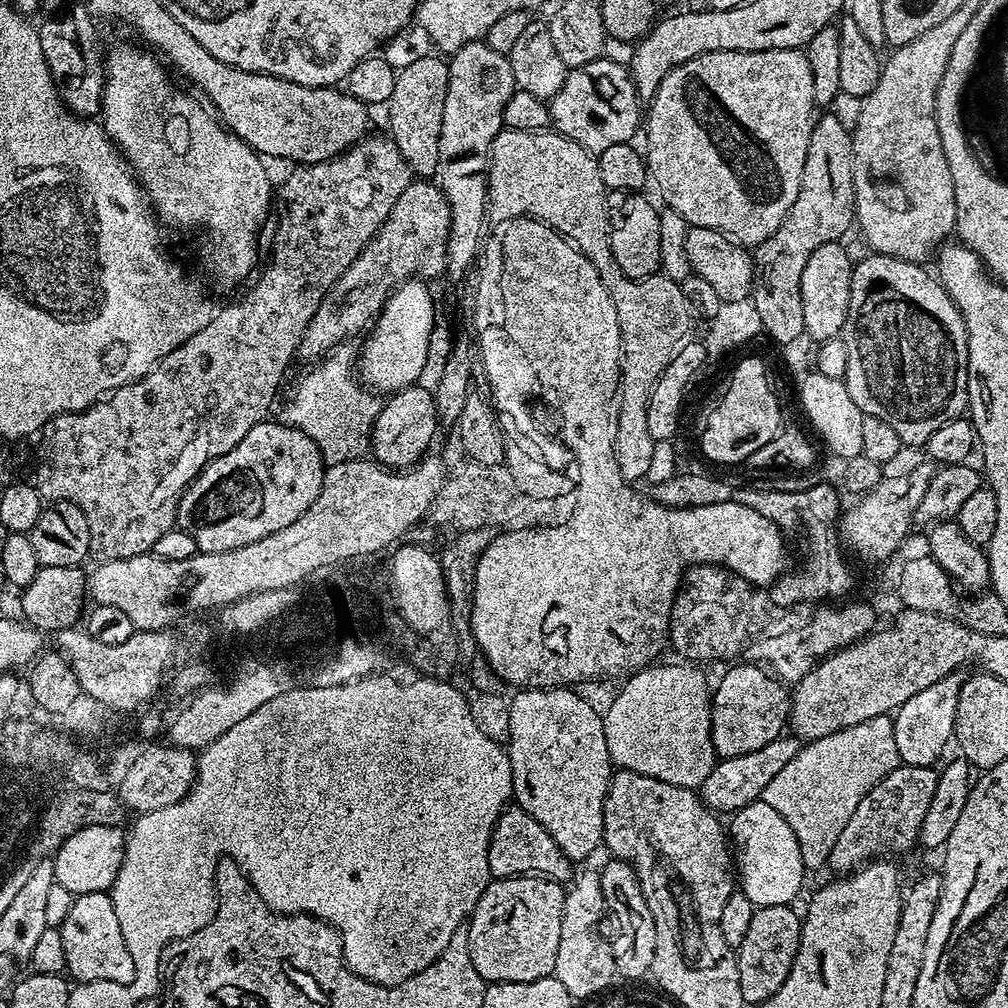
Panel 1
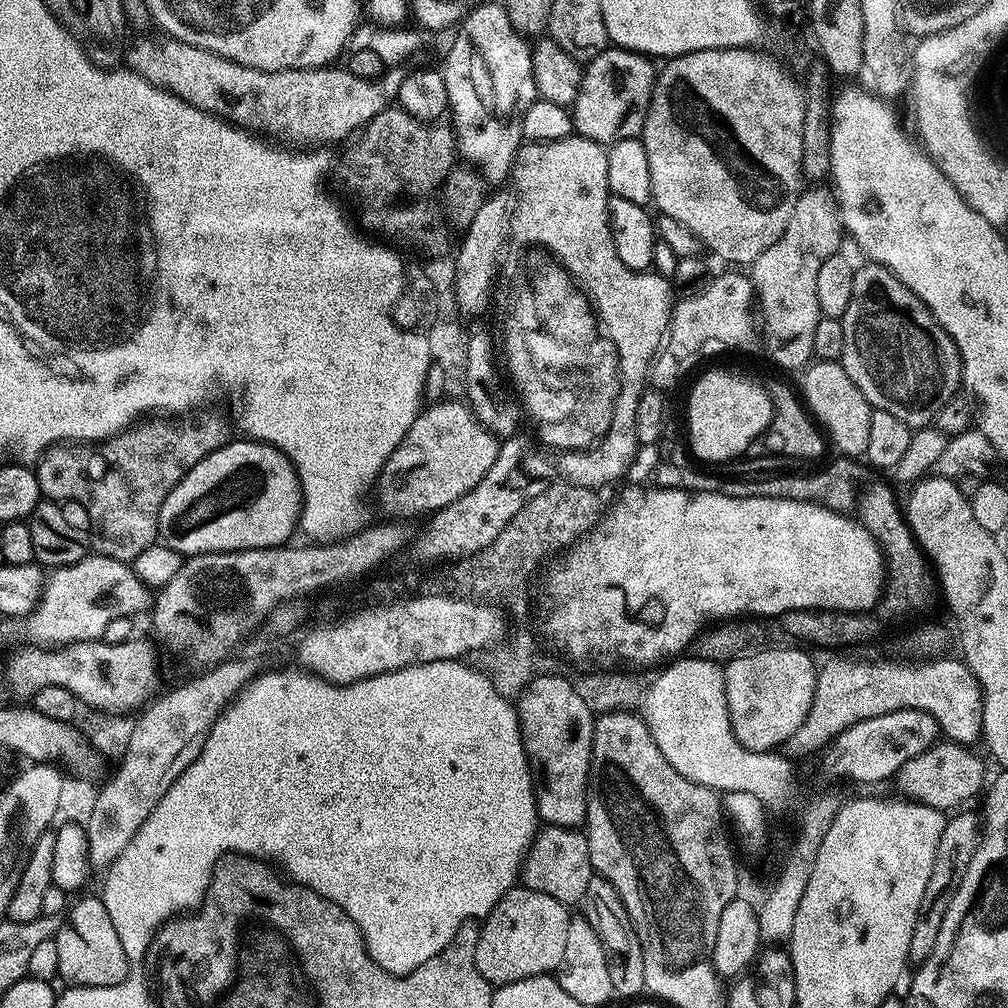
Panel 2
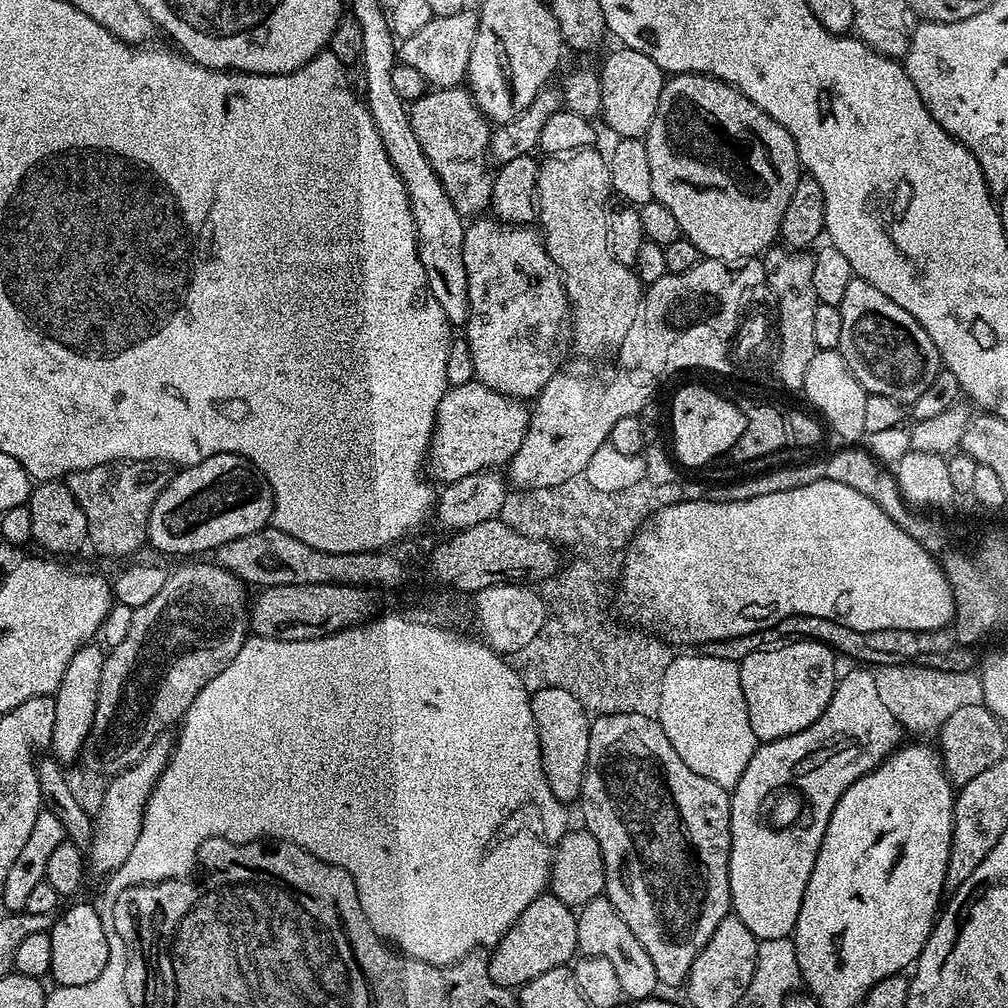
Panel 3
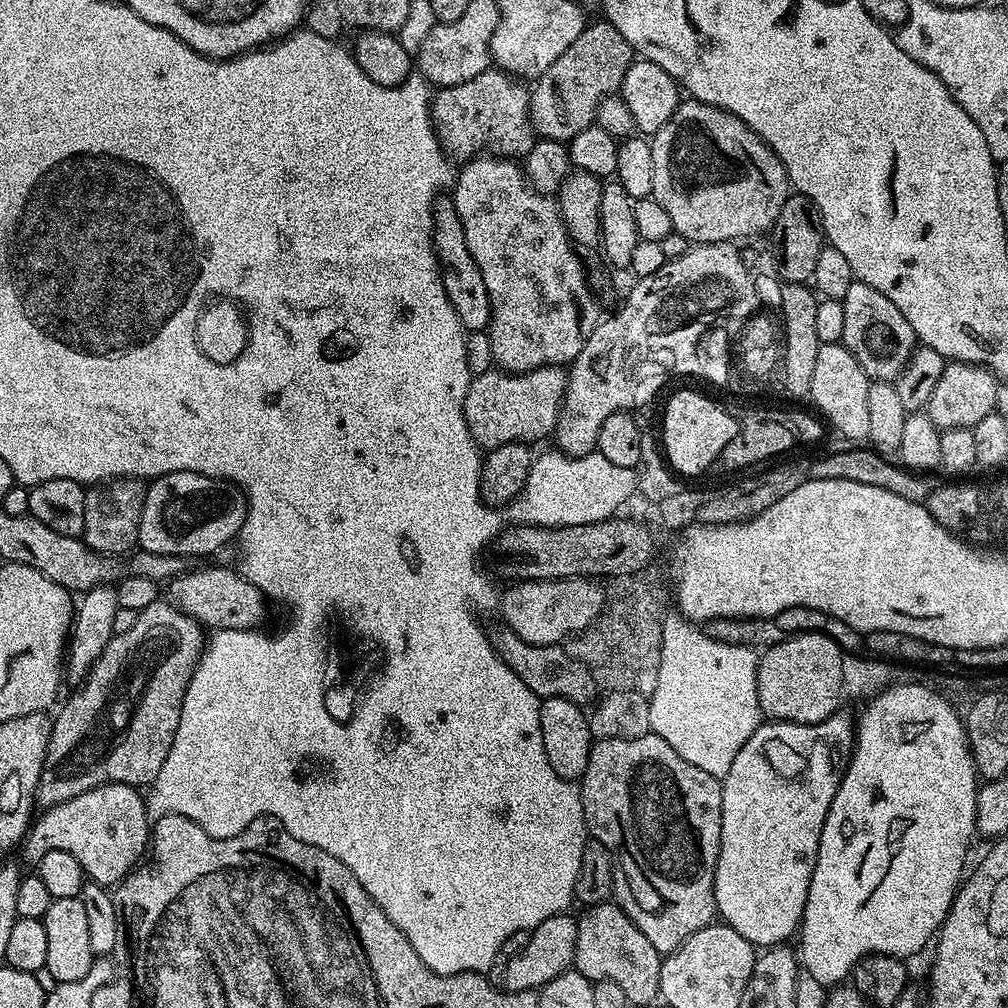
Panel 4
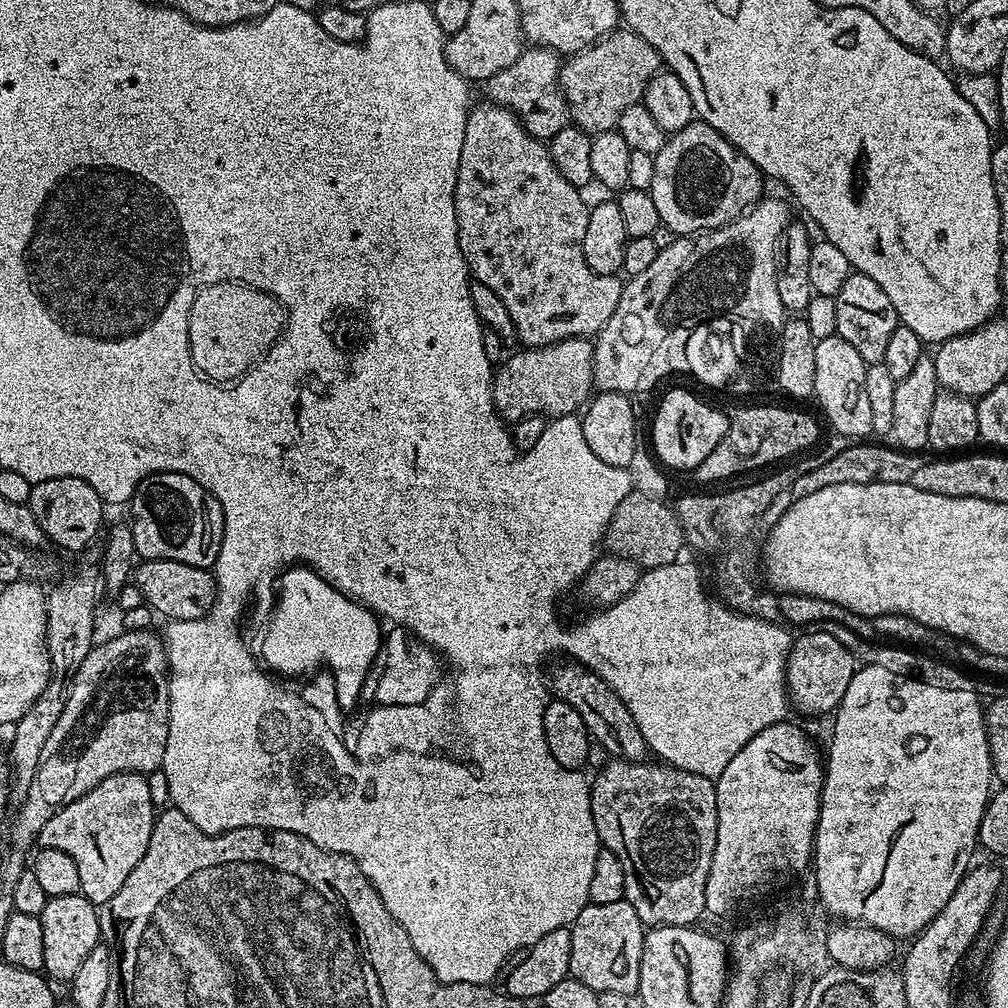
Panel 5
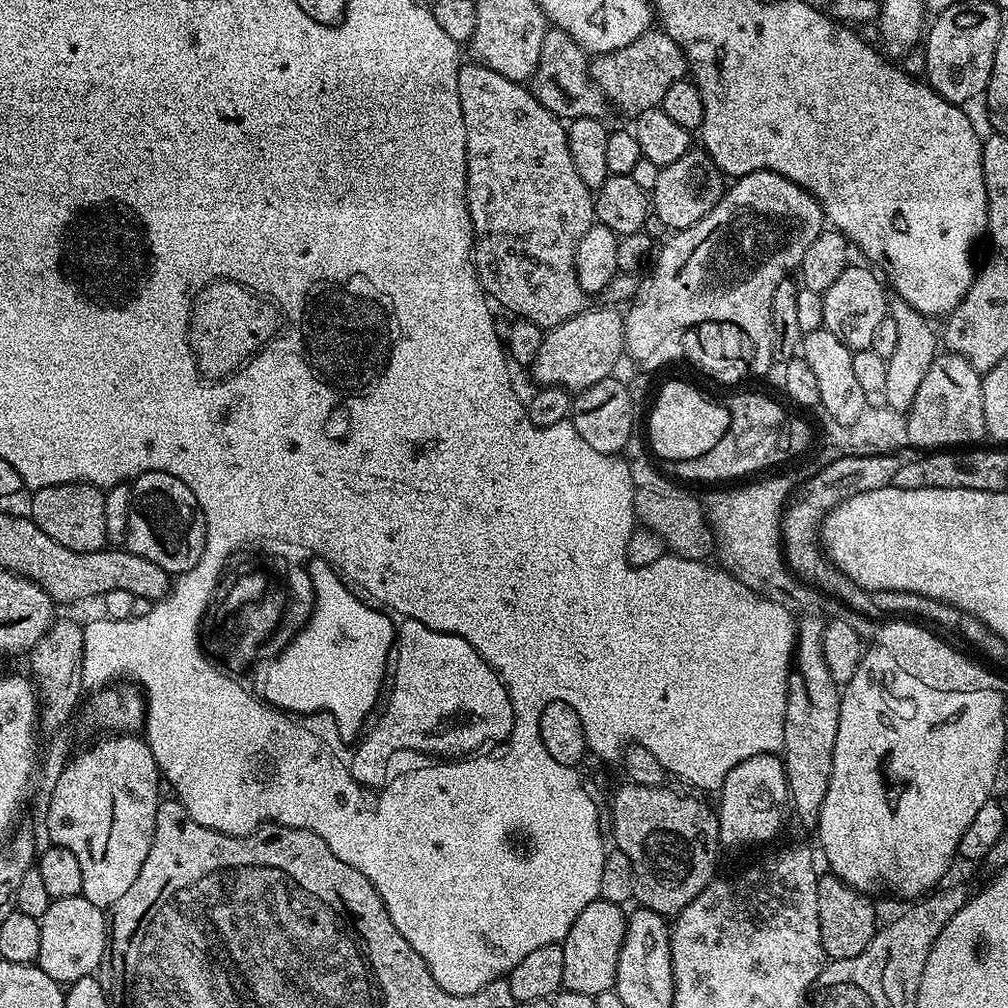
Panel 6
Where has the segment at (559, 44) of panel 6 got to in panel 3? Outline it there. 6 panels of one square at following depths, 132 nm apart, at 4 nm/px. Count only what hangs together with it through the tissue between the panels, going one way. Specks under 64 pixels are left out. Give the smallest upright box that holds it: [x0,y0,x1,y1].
[407,87,494,218]

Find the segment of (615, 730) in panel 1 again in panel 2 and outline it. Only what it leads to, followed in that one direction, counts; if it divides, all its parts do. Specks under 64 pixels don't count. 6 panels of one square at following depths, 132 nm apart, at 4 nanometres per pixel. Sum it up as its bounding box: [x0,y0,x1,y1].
[642,658,760,794]

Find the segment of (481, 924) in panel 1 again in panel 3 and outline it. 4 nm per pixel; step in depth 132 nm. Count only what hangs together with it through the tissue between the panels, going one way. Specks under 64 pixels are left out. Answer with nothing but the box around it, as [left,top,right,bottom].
[488,894,577,990]

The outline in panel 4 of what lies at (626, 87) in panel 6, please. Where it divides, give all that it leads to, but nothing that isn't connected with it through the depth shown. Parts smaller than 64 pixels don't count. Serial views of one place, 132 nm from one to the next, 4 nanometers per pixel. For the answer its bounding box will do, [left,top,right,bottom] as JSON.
[528,22,634,140]

